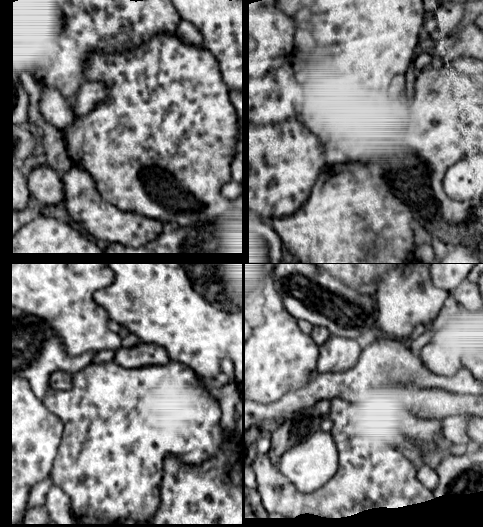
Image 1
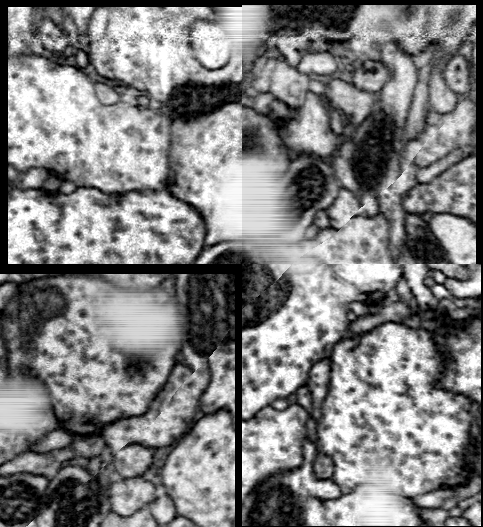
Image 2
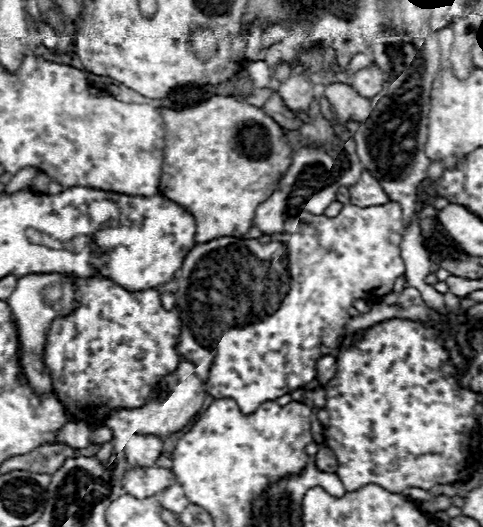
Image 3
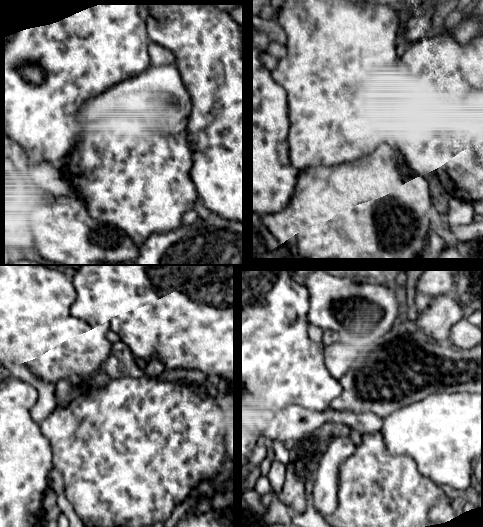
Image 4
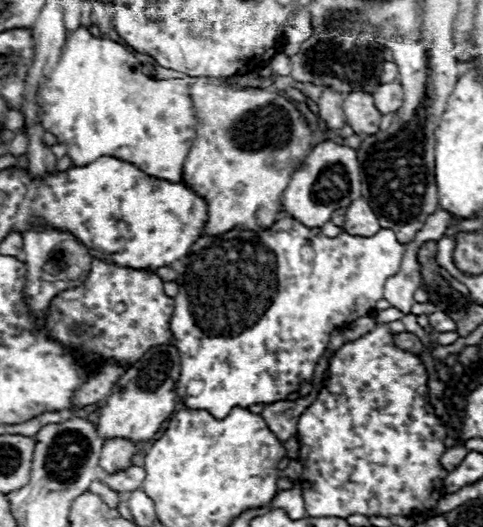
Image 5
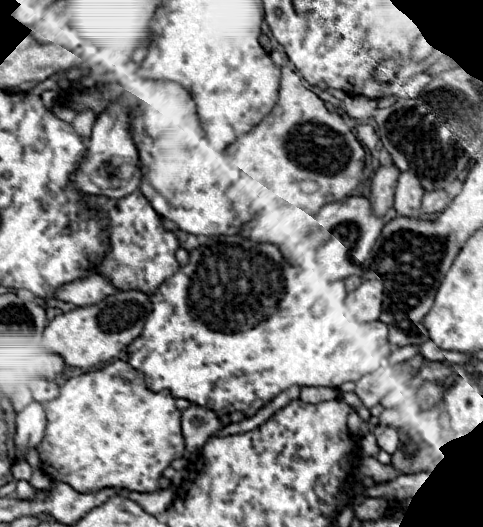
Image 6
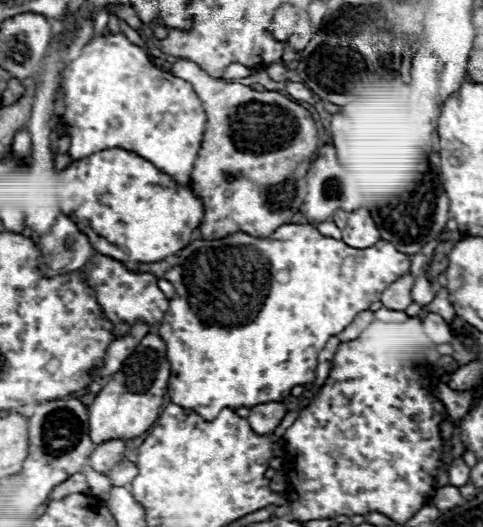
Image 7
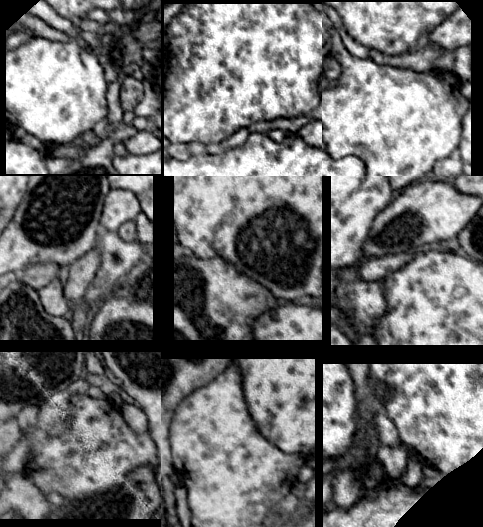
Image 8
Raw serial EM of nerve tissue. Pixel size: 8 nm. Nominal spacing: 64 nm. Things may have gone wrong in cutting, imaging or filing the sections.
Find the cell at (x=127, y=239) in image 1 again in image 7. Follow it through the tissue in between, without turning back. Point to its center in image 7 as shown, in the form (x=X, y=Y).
(x=132, y=401)

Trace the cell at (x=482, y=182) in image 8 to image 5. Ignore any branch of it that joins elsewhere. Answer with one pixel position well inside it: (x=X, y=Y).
(x=117, y=455)

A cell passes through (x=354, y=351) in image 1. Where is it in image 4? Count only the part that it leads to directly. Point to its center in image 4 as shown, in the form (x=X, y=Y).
(x=337, y=358)

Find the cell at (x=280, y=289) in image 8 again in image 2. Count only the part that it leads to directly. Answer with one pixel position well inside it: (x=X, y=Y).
(x=307, y=276)

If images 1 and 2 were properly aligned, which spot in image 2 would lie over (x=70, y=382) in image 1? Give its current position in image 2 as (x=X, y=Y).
(x=326, y=461)

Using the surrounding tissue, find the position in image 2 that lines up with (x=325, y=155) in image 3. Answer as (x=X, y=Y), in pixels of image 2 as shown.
(x=319, y=155)

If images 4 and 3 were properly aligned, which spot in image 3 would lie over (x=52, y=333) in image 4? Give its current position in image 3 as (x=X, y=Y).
(x=260, y=436)

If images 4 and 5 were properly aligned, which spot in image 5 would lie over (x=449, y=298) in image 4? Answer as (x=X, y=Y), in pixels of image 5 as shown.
(x=353, y=93)

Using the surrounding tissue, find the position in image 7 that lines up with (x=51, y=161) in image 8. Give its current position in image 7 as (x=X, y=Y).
(x=458, y=224)

